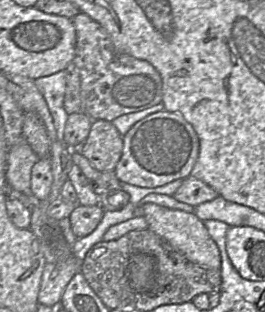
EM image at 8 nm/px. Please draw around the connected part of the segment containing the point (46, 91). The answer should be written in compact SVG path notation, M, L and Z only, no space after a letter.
M63 70L33 80L47 104L56 130L57 141L62 141L68 118L68 114L63 107L66 91L66 72Z

